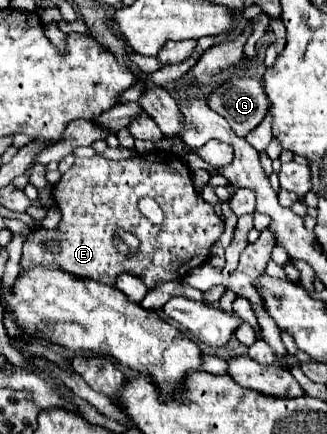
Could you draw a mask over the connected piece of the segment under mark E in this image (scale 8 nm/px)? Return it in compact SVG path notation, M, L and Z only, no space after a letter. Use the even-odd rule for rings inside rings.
M149 153L121 161L111 161L101 155L75 159L73 167L53 187L53 197L63 219L55 233L47 235L59 241L61 251L49 253L43 245L29 245L31 241L51 241L43 239L43 233L33 233L33 237L27 237L23 243L21 267L25 271L43 265L105 285L115 285L115 279L121 273L129 273L139 277L151 291L159 281L183 279L193 267L203 265L211 255L211 245L225 229L223 221L215 215L213 205L199 197L191 181L191 171L179 157L165 161L157 153ZM143 197L153 197L161 205L165 213L161 225L151 225L147 223L147 217L141 215L137 203ZM121 231L129 231L141 241L135 255L123 255L115 247L115 237Z

